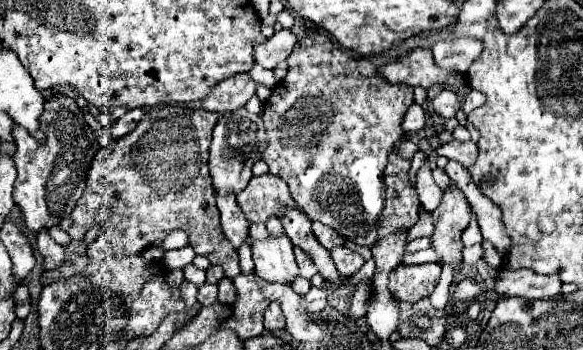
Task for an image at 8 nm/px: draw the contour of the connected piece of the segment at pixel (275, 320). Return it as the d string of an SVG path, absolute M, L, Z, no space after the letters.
M271 301L271 303L265 307L263 325L265 325L267 331L279 331L279 329L285 327L285 317L283 317L281 305L277 305L277 301Z

